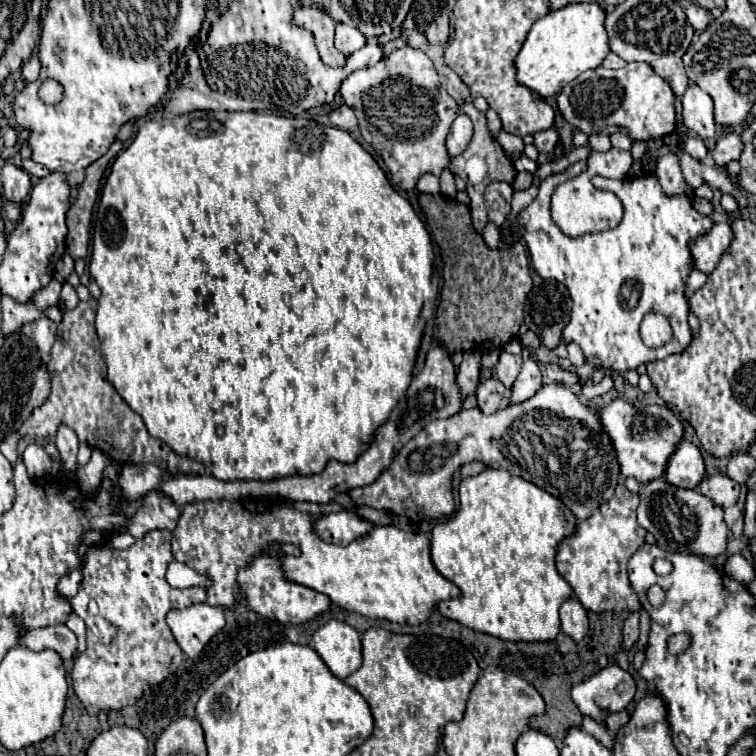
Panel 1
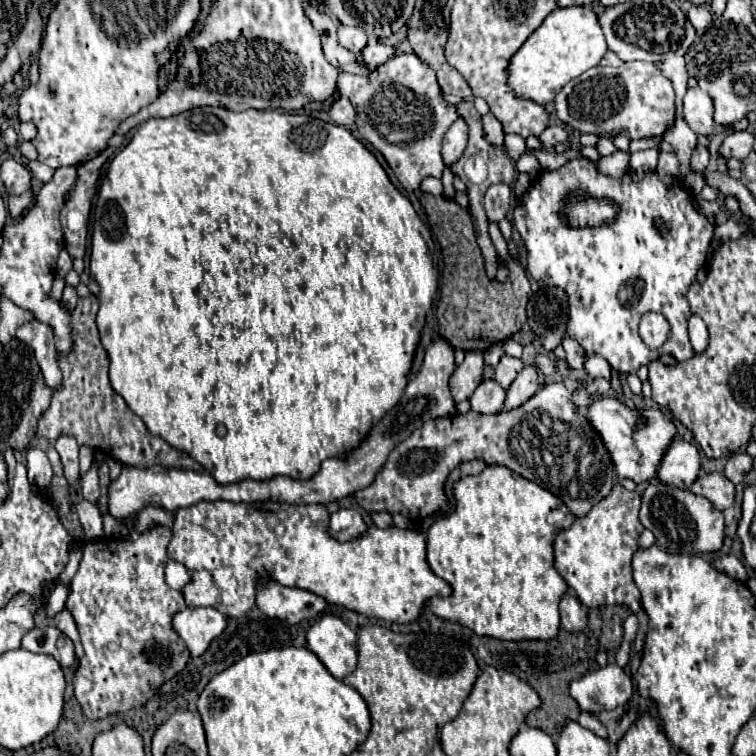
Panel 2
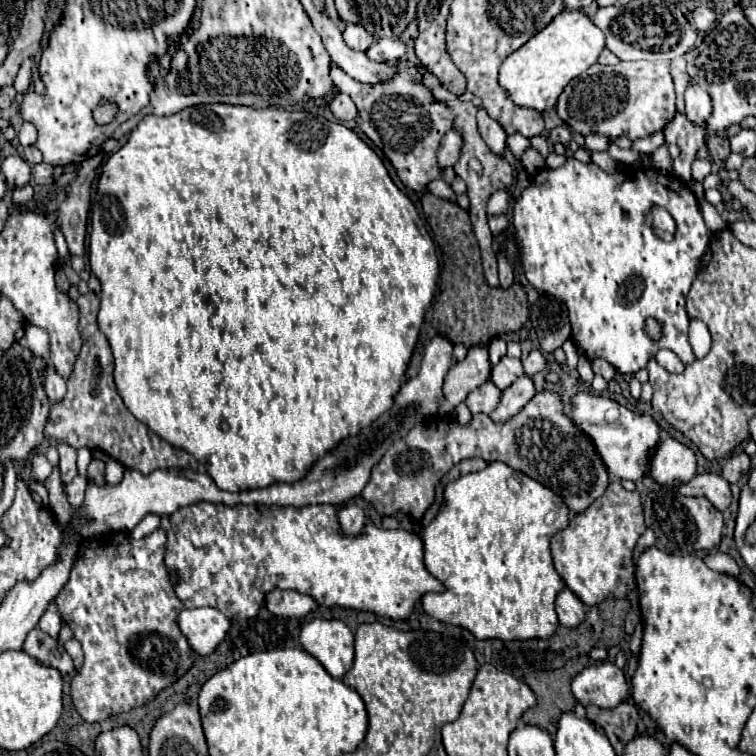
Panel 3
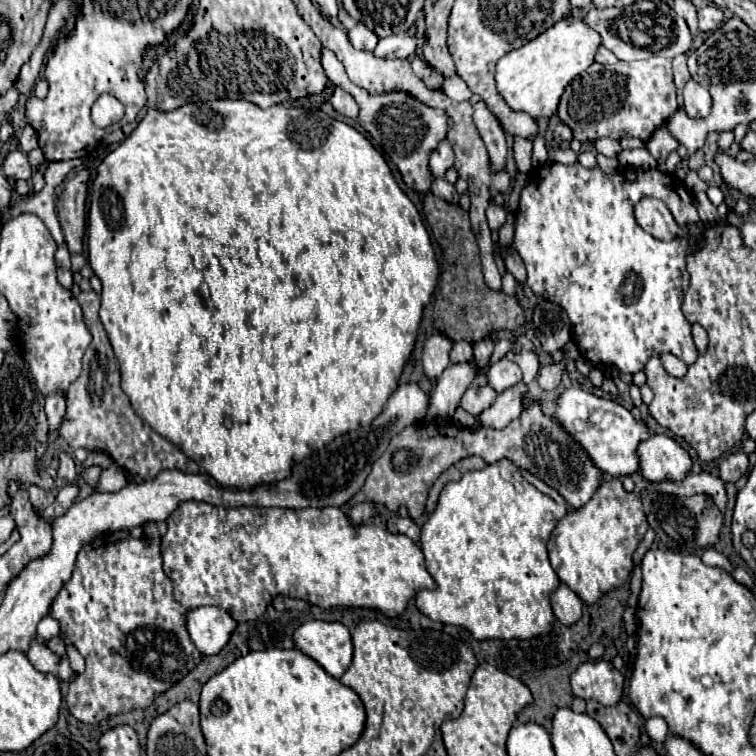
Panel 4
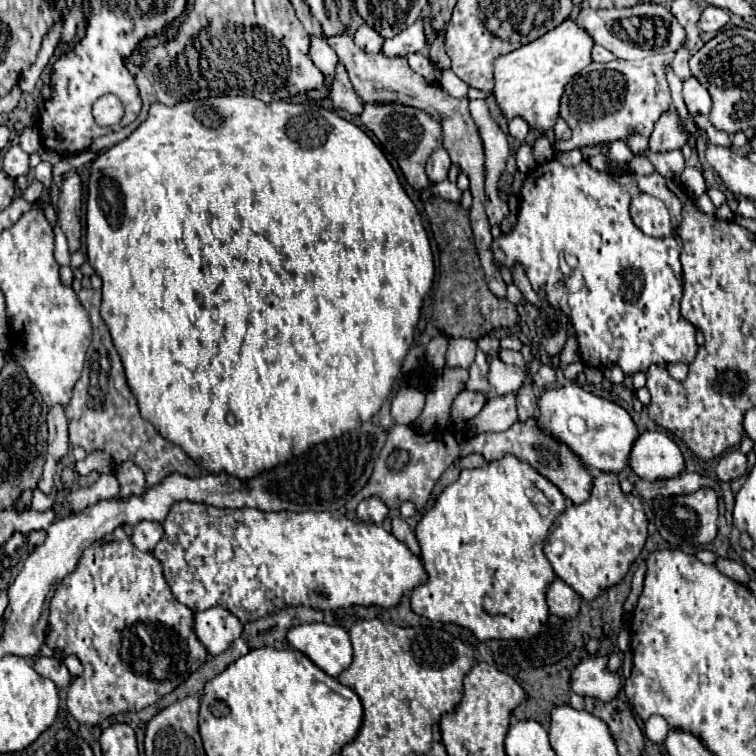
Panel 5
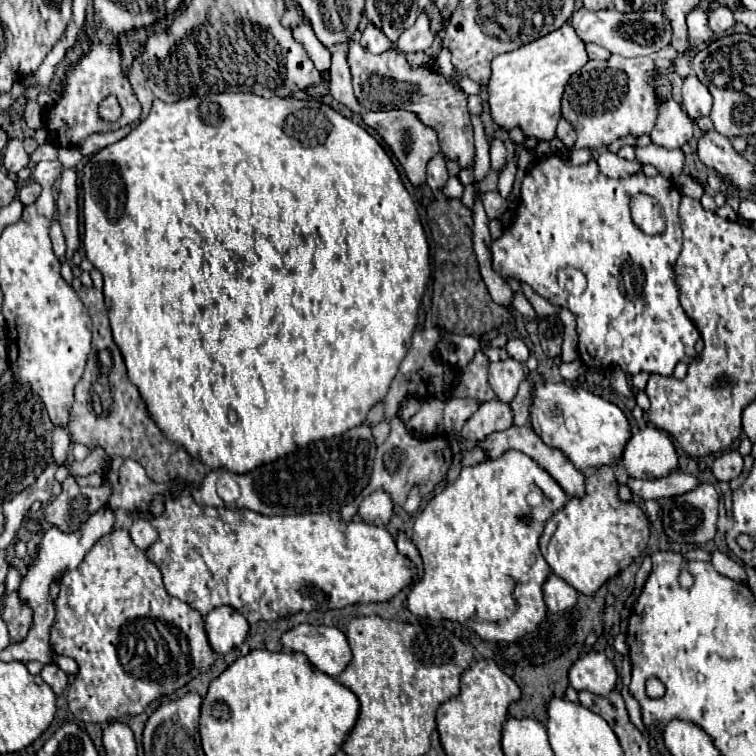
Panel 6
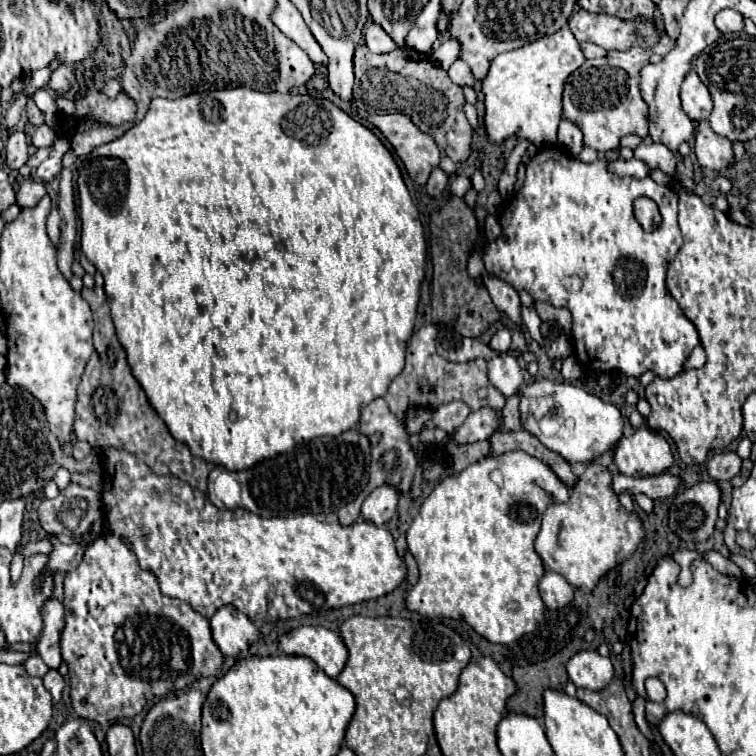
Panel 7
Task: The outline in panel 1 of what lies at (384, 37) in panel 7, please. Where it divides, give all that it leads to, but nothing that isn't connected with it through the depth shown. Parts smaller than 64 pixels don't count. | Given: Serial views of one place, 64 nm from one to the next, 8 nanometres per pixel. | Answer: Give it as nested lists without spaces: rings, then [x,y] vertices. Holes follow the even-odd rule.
[[[338,24],[336,26],[336,48],[340,48],[340,52],[344,54],[354,54],[356,50],[360,50],[366,44],[364,34],[358,28],[346,26],[346,24]]]

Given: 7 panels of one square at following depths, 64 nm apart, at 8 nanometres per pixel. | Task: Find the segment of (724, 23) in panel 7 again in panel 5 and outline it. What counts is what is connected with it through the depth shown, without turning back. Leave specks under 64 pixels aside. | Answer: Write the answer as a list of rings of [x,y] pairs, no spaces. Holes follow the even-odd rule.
[[[708,6],[700,16],[702,32],[722,32],[728,22],[730,22],[730,12],[716,6]]]

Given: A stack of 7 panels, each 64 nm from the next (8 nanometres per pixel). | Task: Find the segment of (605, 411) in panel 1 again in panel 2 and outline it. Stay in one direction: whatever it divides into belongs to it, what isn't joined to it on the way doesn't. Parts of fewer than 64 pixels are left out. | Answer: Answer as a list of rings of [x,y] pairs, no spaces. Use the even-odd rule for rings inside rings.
[[[592,398],[586,418],[590,426],[600,434],[616,474],[620,478],[630,478],[636,484],[646,482],[656,474],[660,456],[664,454],[664,448],[668,448],[670,440],[676,434],[674,424],[666,414],[662,414],[662,410],[658,408],[650,408],[644,412],[630,410],[616,398]]]

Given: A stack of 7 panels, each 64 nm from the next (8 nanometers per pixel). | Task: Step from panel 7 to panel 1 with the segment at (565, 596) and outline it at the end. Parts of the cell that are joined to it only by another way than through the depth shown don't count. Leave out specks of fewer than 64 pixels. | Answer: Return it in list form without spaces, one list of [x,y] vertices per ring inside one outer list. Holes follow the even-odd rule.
[[[574,596],[560,606],[560,620],[562,632],[572,636],[576,642],[580,642],[588,632],[588,610]]]

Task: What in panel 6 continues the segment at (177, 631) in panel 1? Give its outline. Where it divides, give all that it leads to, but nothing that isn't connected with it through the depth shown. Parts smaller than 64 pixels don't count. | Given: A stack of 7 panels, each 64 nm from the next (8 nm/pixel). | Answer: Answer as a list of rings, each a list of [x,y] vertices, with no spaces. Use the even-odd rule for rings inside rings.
[[[230,606],[214,608],[204,618],[204,626],[206,626],[208,642],[216,654],[228,654],[234,648],[242,646],[250,632],[248,620]]]

